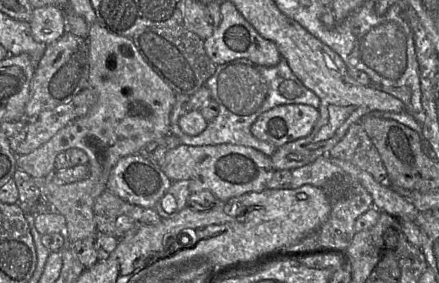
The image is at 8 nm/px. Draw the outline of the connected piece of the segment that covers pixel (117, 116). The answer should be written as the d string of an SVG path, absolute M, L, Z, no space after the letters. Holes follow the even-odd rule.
M96 21L89 25L87 42L88 86L97 92L97 102L86 115L68 123L39 148L16 157L17 169L38 180L41 199L65 217L65 235L70 244L98 234L94 201L107 190L112 169L122 157L138 154L149 142L169 134L170 113L177 96L143 60L131 38L112 33ZM72 148L87 154L89 175L74 183L57 184L51 179L56 171L55 159Z

